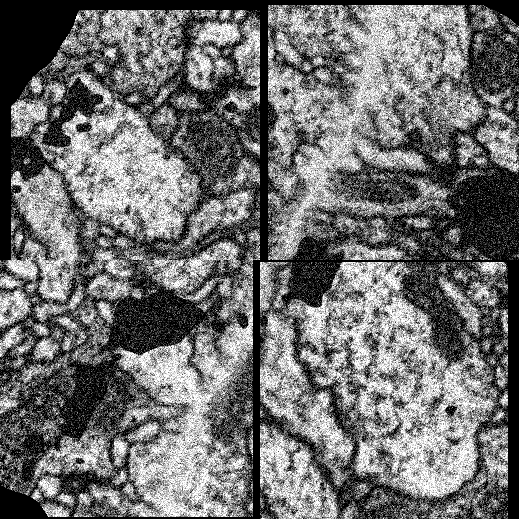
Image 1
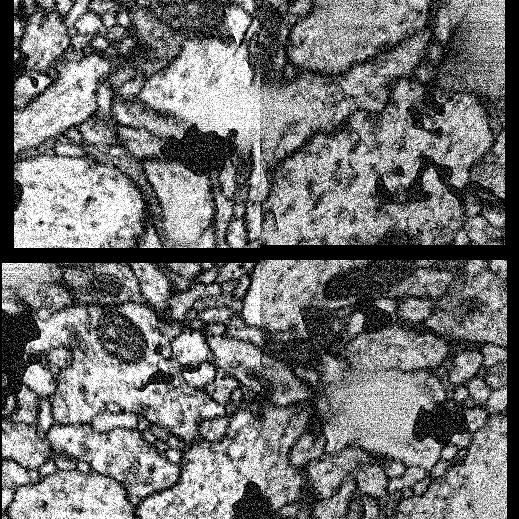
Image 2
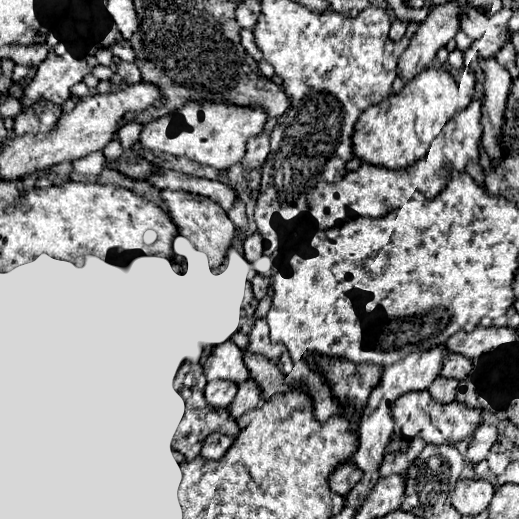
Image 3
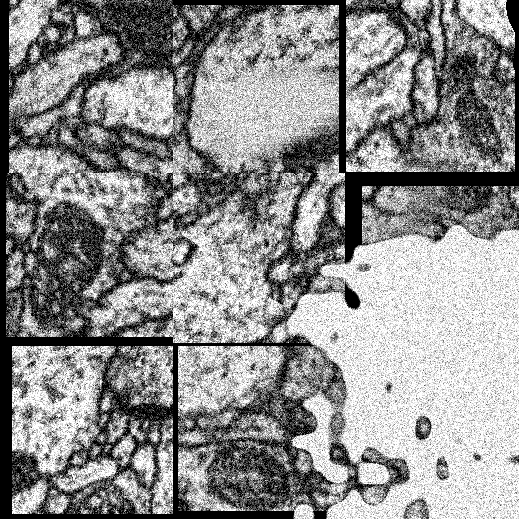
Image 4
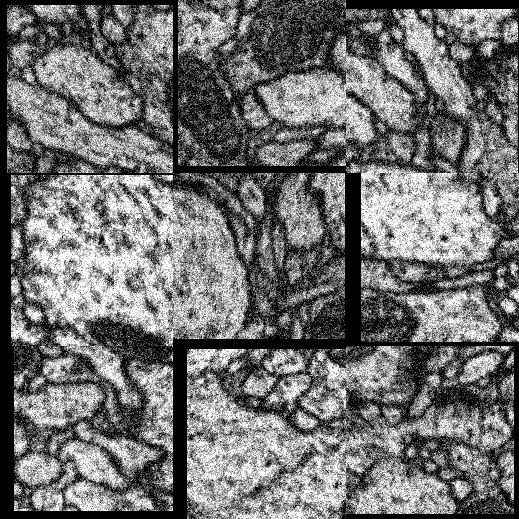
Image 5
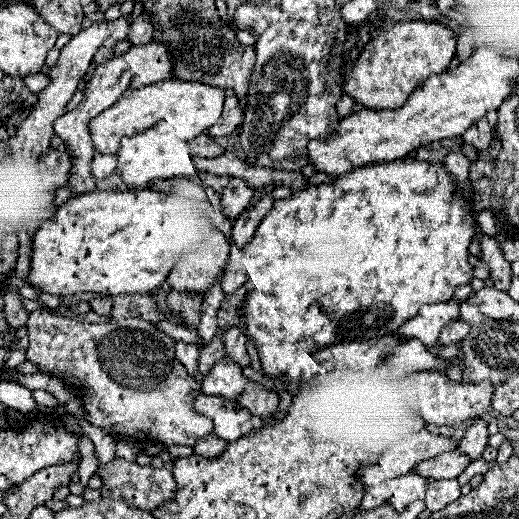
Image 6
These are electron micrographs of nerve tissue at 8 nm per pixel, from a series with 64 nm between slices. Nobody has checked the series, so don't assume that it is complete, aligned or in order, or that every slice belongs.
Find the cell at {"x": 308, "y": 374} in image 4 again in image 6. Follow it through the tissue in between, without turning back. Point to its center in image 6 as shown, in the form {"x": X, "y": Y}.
{"x": 197, "y": 273}

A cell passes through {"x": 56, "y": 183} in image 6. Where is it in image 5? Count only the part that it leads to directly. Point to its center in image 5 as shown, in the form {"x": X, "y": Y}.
{"x": 446, "y": 140}

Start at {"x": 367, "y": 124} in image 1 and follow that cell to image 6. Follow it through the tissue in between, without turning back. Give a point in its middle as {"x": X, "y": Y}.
{"x": 209, "y": 447}

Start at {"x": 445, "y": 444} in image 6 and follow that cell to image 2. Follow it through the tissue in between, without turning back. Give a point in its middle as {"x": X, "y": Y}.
{"x": 325, "y": 475}

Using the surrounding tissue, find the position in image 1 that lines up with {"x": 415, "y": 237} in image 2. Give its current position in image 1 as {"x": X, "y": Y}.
{"x": 458, "y": 354}

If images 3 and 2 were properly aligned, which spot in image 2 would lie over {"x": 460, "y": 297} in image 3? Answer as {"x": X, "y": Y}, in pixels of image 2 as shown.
{"x": 411, "y": 224}

